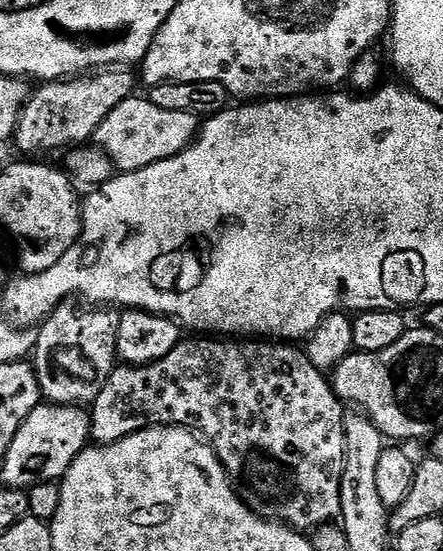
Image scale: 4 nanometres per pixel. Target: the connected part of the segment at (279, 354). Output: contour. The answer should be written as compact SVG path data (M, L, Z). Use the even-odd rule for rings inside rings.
M186 338L179 339L177 346L174 347L168 354L164 354L164 358L160 358L151 364L135 364L133 366L118 366L115 367L114 372L108 378L108 382L104 382L104 386L100 390L100 394L92 402L92 407L89 409L90 413L90 438L95 445L111 444L112 442L120 442L120 438L131 436L137 432L143 432L146 428L173 428L181 426L193 430L201 439L205 440L207 444L213 448L218 460L224 466L224 470L230 475L230 483L238 489L238 496L243 500L251 510L258 516L264 516L267 520L275 521L279 524L285 524L287 528L295 529L303 534L309 533L311 530L319 528L321 524L335 523L340 517L340 478L344 474L344 426L346 425L347 413L342 412L344 409L343 401L339 400L338 395L334 393L333 383L328 379L327 373L321 372L316 366L312 366L312 362L307 358L305 351L301 347L295 346L290 342L271 342L266 338L194 338L198 340L186 340Z

